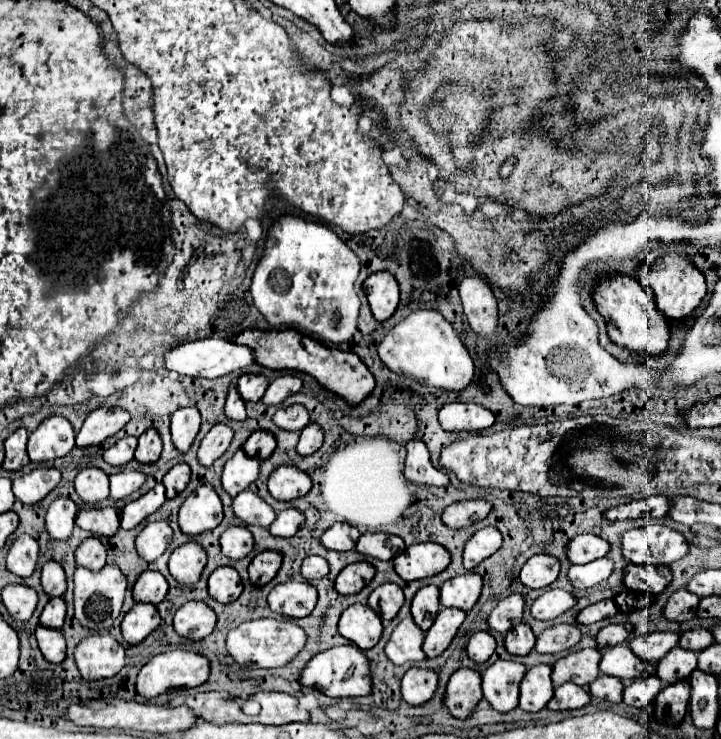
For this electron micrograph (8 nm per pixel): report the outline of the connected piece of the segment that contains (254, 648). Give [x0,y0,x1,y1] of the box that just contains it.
[226,619,306,667]

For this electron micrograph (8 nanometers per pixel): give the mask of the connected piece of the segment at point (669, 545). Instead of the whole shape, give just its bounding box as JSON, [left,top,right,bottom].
[622,525,688,565]

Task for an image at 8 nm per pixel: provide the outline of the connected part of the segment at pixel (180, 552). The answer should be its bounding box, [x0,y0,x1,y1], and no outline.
[170,543,206,585]

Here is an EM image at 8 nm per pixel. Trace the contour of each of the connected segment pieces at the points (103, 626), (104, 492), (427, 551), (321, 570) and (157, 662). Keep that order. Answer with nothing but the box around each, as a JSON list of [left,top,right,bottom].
[[74,565,126,633],[74,467,110,503],[394,543,450,581],[302,557,330,581],[136,649,210,699]]

